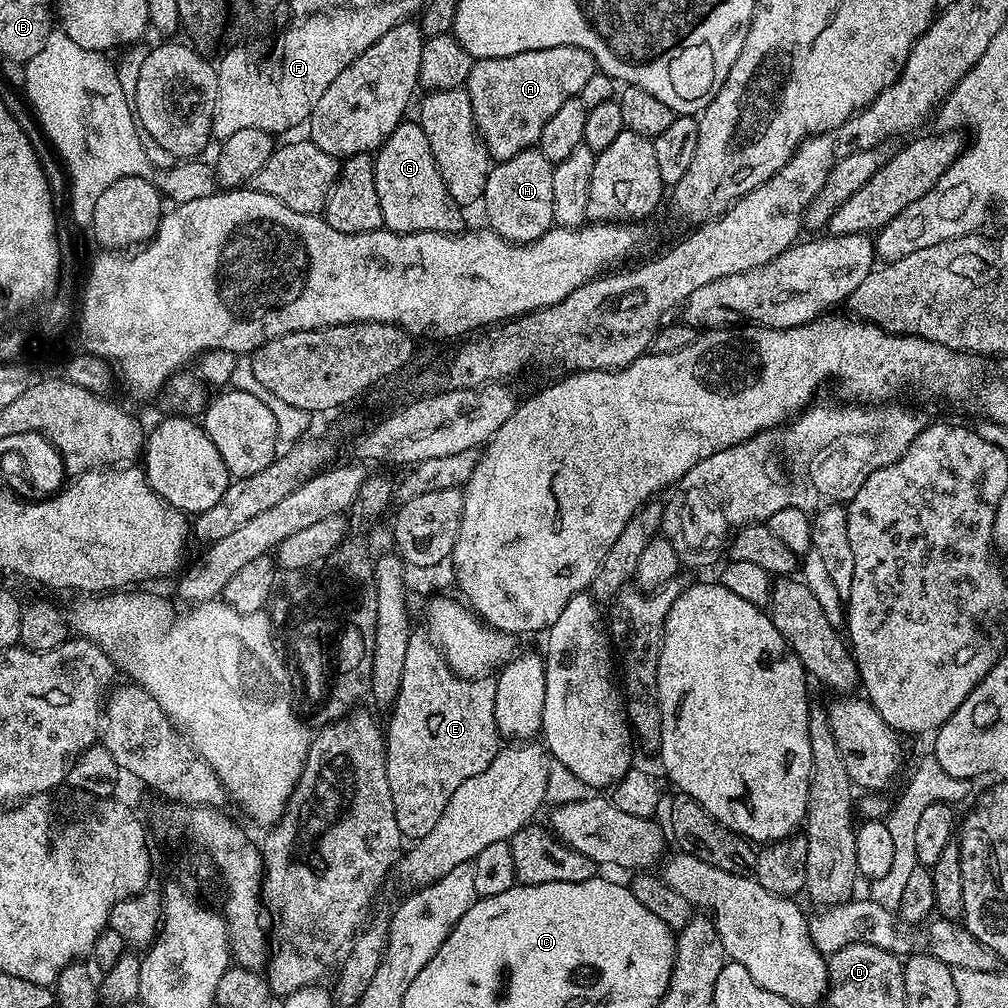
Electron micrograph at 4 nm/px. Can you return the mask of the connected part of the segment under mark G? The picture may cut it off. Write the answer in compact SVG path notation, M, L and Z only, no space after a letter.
M401 122L374 153L374 186L378 190L378 206L382 206L384 228L390 232L450 232L457 233L465 227L461 205L450 198L446 182L434 162L430 142L418 122Z

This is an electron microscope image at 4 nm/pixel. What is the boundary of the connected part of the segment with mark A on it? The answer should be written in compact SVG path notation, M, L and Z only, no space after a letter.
M554 46L542 50L526 50L522 54L514 54L506 58L486 58L473 63L466 91L470 98L470 106L474 106L474 122L480 131L480 138L488 148L488 155L493 161L509 160L527 148L536 148L540 143L542 126L550 122L550 118L570 98L579 96L582 86L586 86L589 78L594 78L598 71L594 58L586 50L574 46Z

